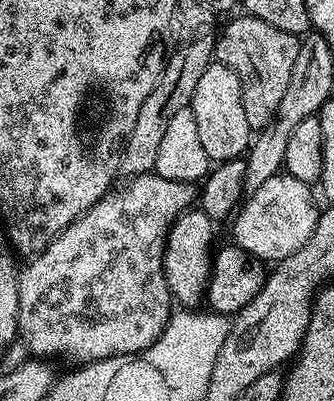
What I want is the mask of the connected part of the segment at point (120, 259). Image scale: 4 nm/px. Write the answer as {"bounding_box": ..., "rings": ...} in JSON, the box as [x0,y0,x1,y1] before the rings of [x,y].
{"bounding_box":[17,174,197,365],"rings":[[[157,174],[137,175],[126,180],[124,187],[116,186],[101,197],[81,217],[77,217],[62,231],[53,242],[47,244],[47,248],[39,255],[30,256],[27,263],[22,264],[19,271],[19,288],[17,289],[17,313],[19,314],[18,338],[27,347],[32,356],[44,361],[55,361],[60,355],[63,359],[72,359],[75,365],[98,363],[100,359],[112,359],[118,355],[134,357],[140,355],[145,349],[153,345],[161,337],[165,325],[171,320],[173,314],[173,300],[171,290],[165,281],[163,272],[163,252],[167,249],[167,235],[175,220],[188,210],[196,202],[197,187],[194,183],[182,183],[181,181],[169,181]]]}

